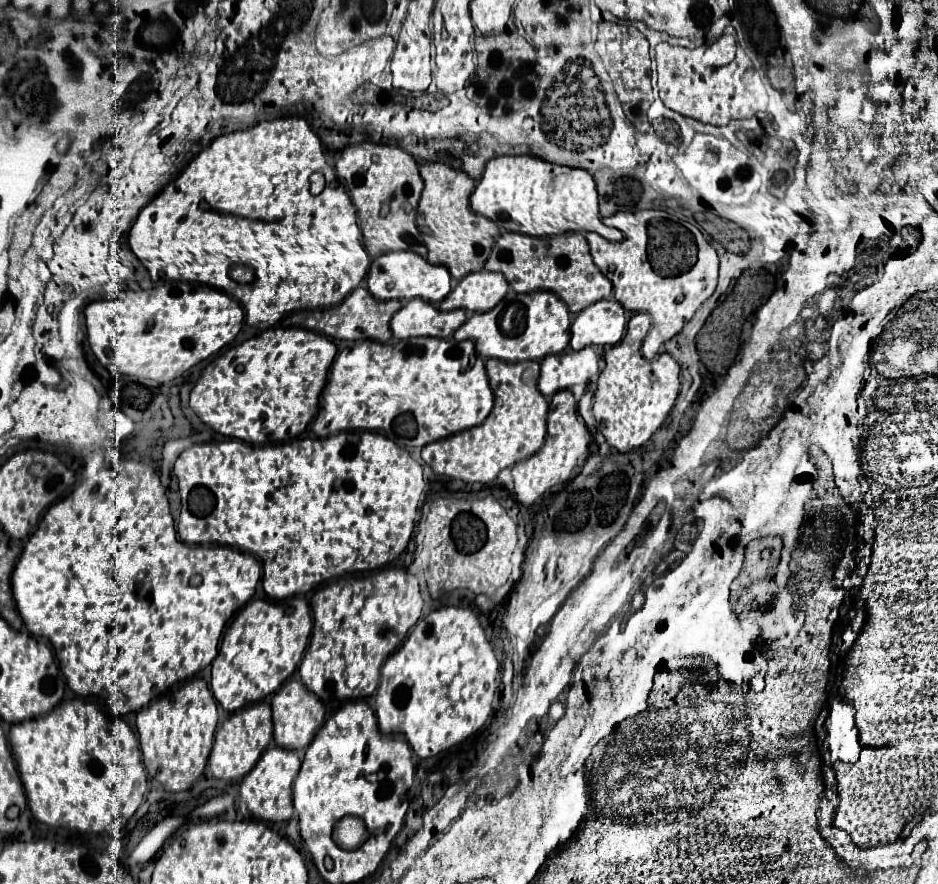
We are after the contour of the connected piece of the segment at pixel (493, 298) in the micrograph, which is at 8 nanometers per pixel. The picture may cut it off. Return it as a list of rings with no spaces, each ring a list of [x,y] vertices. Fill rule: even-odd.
[[[482,269],[480,273],[466,275],[452,293],[440,303],[442,311],[466,309],[466,311],[488,311],[508,291],[508,281],[502,273]]]

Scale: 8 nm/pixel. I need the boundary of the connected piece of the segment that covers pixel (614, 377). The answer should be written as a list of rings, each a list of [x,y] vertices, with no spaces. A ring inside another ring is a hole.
[[[632,313],[620,345],[612,345],[606,351],[606,365],[598,377],[594,417],[600,433],[620,453],[644,445],[654,435],[654,431],[664,423],[666,415],[674,407],[676,395],[680,391],[680,365],[672,359],[672,355],[660,353],[654,359],[646,359],[640,353],[640,345],[648,329],[650,317],[646,313]]]

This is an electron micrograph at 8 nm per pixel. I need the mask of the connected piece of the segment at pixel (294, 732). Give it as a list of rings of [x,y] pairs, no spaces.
[[[288,679],[272,697],[272,719],[274,719],[274,741],[276,745],[284,745],[284,749],[302,749],[308,747],[314,739],[316,731],[324,723],[324,703],[304,689],[300,679]]]

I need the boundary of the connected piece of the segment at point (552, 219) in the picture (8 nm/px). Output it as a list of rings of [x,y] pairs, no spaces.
[[[502,155],[486,163],[484,175],[470,195],[470,207],[496,221],[500,229],[526,235],[560,235],[566,231],[594,231],[608,241],[620,241],[622,233],[606,227],[598,213],[598,193],[586,169],[572,169],[540,161],[532,155]]]

